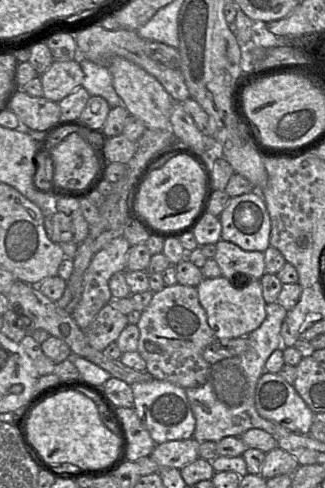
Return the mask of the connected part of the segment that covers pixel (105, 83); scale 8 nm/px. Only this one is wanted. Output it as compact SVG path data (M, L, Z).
M84 57L77 60L83 70L84 79L82 87L85 88L91 96L100 96L104 98L111 108L124 107L124 102L116 93L112 76L105 65L98 65Z

